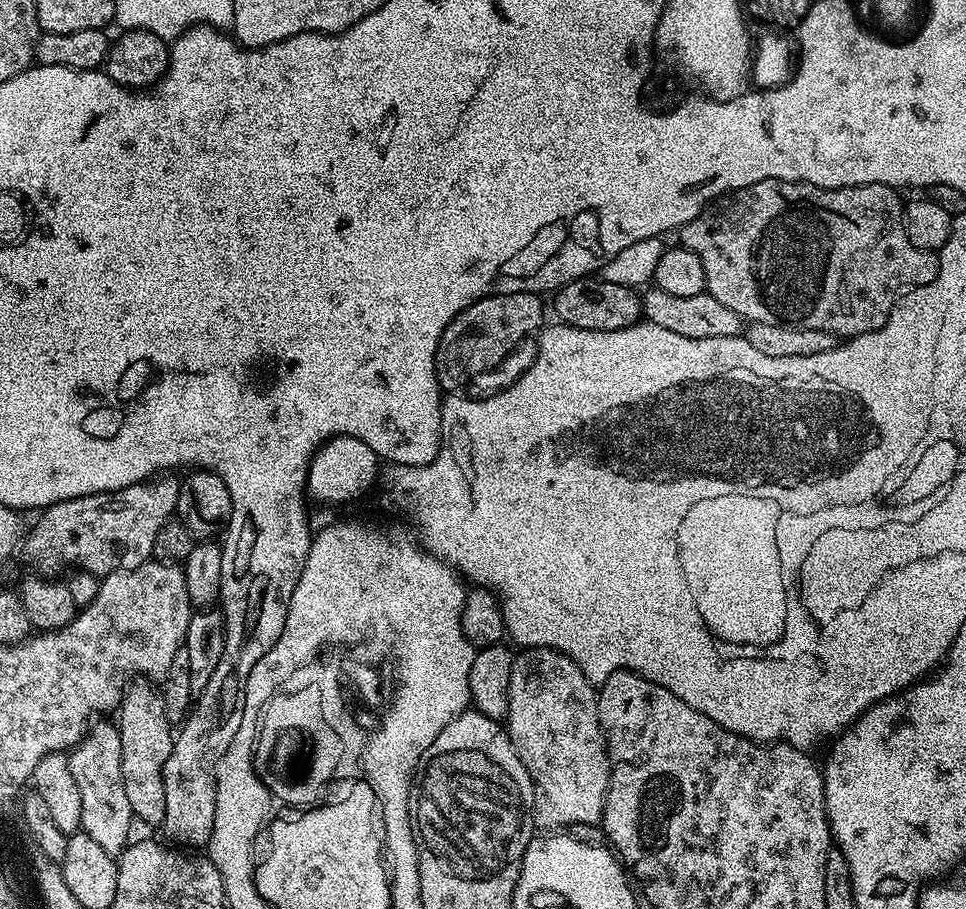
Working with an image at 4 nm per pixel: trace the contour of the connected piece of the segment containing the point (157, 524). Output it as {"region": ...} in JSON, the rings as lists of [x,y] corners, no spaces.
{"region":[[[160,474],[142,484],[135,484],[117,492],[99,492],[93,496],[70,498],[66,502],[58,502],[54,506],[43,509],[36,520],[36,529],[25,535],[22,540],[22,552],[33,564],[35,571],[45,578],[55,577],[56,572],[63,568],[67,570],[79,569],[98,577],[109,576],[111,572],[125,572],[134,570],[138,566],[149,563],[152,556],[154,538],[158,538],[158,530],[168,520],[173,519],[180,480],[172,474]]]}

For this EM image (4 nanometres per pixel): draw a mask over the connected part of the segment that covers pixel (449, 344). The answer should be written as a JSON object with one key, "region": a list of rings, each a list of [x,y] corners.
{"region":[[[535,292],[487,296],[458,313],[454,322],[446,326],[436,351],[436,377],[441,389],[463,389],[460,387],[470,383],[475,376],[498,367],[515,350],[519,340],[526,339],[541,327],[540,319],[544,316],[544,308],[546,312],[546,304],[540,300],[543,299]]]}

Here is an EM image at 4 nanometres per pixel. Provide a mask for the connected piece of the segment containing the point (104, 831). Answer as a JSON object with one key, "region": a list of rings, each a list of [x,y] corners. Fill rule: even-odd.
{"region":[[[93,723],[84,739],[67,753],[70,762],[70,774],[74,774],[74,782],[78,782],[78,794],[82,797],[82,822],[80,827],[102,850],[106,850],[113,858],[119,857],[129,843],[128,835],[132,832],[134,817],[130,810],[130,802],[126,795],[126,786],[122,783],[122,738],[119,727],[112,724]]]}

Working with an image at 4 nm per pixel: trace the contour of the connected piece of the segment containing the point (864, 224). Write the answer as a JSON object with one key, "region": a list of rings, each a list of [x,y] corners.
{"region":[[[763,180],[754,182],[734,192],[725,192],[723,196],[705,204],[704,209],[681,228],[681,242],[698,258],[702,258],[702,270],[706,270],[706,291],[718,298],[722,306],[730,306],[741,321],[766,324],[791,324],[794,328],[806,330],[826,330],[837,338],[861,336],[878,330],[886,322],[890,310],[896,305],[898,297],[905,290],[932,280],[940,269],[940,257],[935,251],[916,249],[910,242],[905,228],[905,209],[900,202],[901,193],[885,184],[859,184],[853,188],[819,188],[813,184],[795,184],[789,180]]]}

